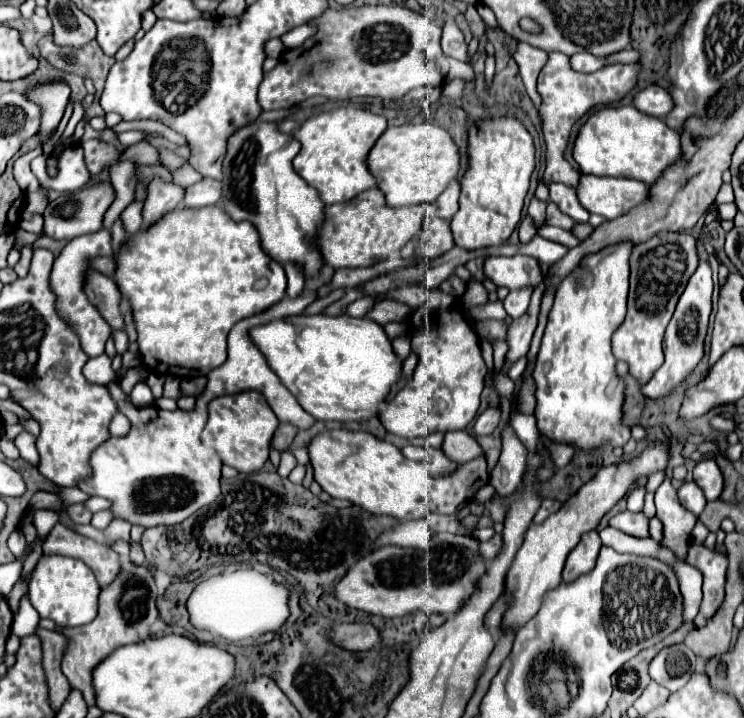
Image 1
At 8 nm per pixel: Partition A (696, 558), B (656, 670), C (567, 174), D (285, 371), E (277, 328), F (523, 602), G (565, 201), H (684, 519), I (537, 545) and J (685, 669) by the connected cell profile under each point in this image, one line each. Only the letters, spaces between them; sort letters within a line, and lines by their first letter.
A
B J
C
D E
F I
G
H

